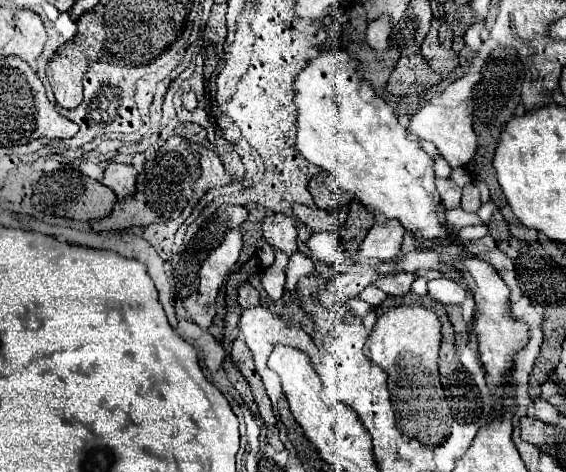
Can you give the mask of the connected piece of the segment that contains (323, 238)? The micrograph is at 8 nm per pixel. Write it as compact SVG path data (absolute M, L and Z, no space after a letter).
M314 233L308 241L308 249L310 255L322 263L342 265L346 261L346 251L334 233Z

